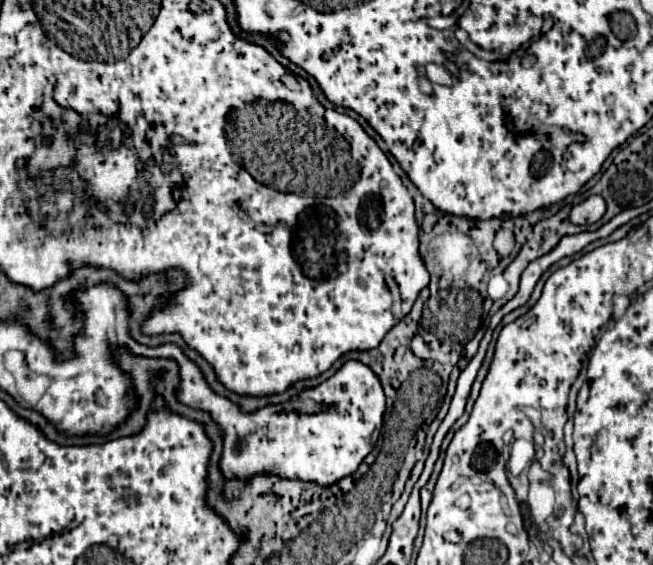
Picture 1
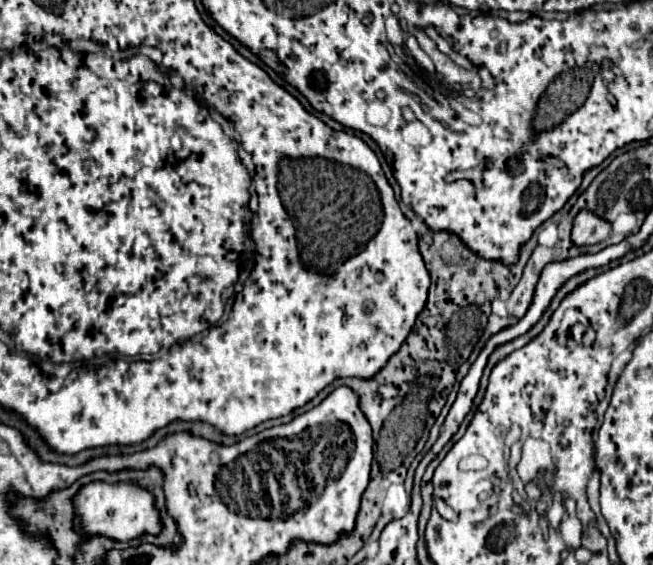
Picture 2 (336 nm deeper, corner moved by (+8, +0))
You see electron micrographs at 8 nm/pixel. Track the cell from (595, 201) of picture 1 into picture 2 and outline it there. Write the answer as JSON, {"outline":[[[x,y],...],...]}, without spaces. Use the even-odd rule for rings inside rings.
{"outline":[[[581,209],[575,219],[573,219],[573,229],[571,229],[571,241],[581,247],[581,245],[593,245],[603,239],[607,239],[613,231],[613,225],[599,215],[595,215],[589,209]]]}

